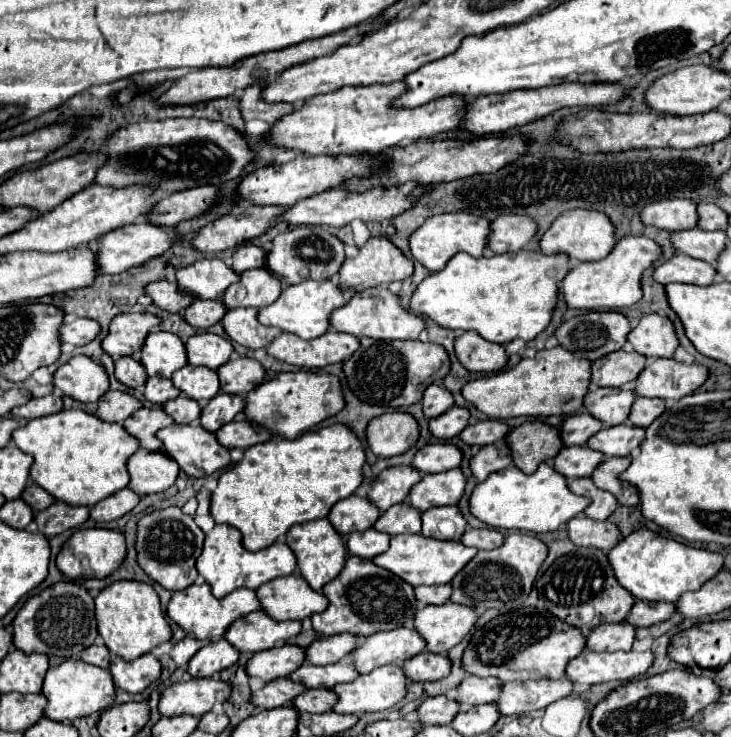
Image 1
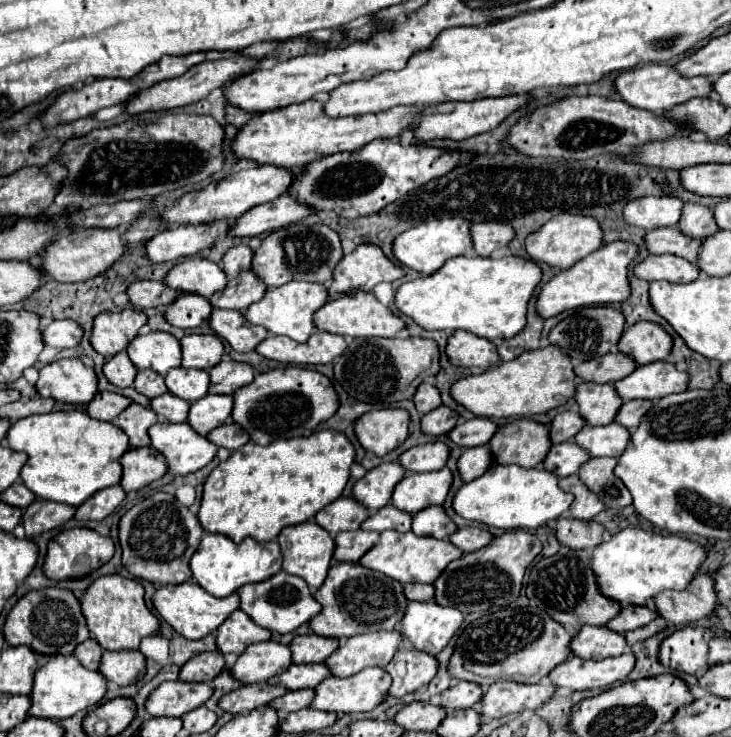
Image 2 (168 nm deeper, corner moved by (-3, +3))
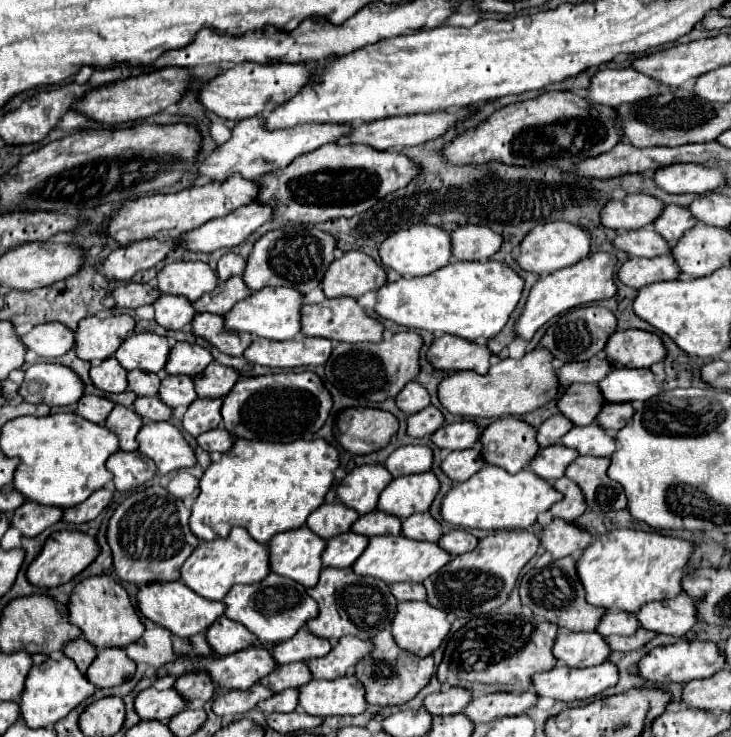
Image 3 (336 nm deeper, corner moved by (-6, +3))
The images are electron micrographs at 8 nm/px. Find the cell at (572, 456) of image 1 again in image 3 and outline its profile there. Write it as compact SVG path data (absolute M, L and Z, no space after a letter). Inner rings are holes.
M556 443L556 445L544 447L544 449L534 457L534 461L530 463L530 469L532 469L538 477L554 483L554 479L560 479L560 477L566 473L568 465L570 465L576 457L578 457L578 451L574 451L574 449L570 449L570 447L562 445L562 443Z

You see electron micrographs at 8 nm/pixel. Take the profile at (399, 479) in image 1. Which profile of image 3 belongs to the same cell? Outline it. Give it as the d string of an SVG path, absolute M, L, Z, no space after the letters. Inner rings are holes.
M360 465L342 479L336 495L338 501L352 507L360 515L370 513L376 509L378 497L390 481L392 475L384 465Z

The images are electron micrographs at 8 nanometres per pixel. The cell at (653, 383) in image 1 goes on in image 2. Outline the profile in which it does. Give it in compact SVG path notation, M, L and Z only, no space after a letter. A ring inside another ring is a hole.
M655 361L637 367L627 379L615 383L615 391L623 401L631 399L661 399L671 393L687 391L687 373L681 373L667 361Z

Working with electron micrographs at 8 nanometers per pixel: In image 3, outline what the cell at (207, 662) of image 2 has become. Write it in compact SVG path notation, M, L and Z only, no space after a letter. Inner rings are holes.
M190 671L190 673L180 675L176 679L174 687L188 701L192 701L192 699L204 699L204 701L208 701L214 695L212 679L204 671Z

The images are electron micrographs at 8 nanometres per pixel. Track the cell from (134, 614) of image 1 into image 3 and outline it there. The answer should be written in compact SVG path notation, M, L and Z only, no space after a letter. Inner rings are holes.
M94 575L82 579L76 585L74 593L70 595L68 615L70 615L70 623L78 625L86 635L86 641L90 641L96 649L106 649L106 647L122 649L130 643L136 643L146 629L136 609L132 607L126 589L108 575Z

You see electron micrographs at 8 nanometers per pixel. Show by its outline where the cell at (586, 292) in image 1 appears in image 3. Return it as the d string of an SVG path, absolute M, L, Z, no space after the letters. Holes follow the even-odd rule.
M598 251L598 253L592 253L586 259L578 261L572 267L564 267L560 271L554 271L554 273L546 275L546 277L540 277L538 283L532 287L530 297L526 301L526 307L524 307L518 323L516 323L518 337L532 339L532 335L544 323L548 323L552 317L568 311L568 309L580 307L584 303L594 303L594 301L602 301L602 299L614 297L616 291L618 291L616 283L614 283L614 269L616 269L616 265L618 265L616 255Z

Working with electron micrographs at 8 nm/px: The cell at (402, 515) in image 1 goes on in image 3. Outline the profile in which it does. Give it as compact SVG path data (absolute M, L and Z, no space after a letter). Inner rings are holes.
M372 511L366 515L360 515L360 519L352 527L354 533L360 535L402 535L402 519L396 519L394 515L388 515L384 511ZM394 531L394 533L390 533Z

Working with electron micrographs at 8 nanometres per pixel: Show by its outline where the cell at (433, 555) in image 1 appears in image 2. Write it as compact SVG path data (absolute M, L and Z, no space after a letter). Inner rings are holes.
M383 531L379 537L379 543L359 559L363 567L379 571L399 583L411 583L411 581L423 581L423 583L433 583L441 571L455 559L459 559L463 551L459 551L451 541L441 541L433 537L417 537L415 533L403 533L399 535L397 531Z

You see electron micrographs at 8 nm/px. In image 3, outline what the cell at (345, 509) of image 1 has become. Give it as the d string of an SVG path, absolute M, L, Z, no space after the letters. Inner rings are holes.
M336 501L336 503L324 503L314 513L310 513L306 525L310 525L314 533L322 535L322 539L328 541L340 533L350 531L358 517L360 515L354 509Z

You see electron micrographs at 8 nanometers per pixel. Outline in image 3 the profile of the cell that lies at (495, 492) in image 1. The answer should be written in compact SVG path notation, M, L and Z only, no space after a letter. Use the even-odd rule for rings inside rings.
M484 465L476 475L456 485L444 497L440 515L450 525L458 525L464 529L526 529L536 523L540 513L548 511L558 501L562 501L562 493L556 491L550 481L538 477L530 469L522 469L516 475L510 475L508 471L502 471L502 467Z

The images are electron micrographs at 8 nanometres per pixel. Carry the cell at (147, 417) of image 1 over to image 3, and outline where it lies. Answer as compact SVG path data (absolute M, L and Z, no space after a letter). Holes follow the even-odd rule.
M116 405L114 411L108 415L104 423L112 433L118 435L120 439L120 449L122 451L138 451L138 441L136 435L142 427L142 417L124 405Z

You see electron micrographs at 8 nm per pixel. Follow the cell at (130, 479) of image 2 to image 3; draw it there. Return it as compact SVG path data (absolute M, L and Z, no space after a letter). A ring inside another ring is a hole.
M116 451L106 467L114 475L116 491L132 491L156 475L156 463L140 451Z

